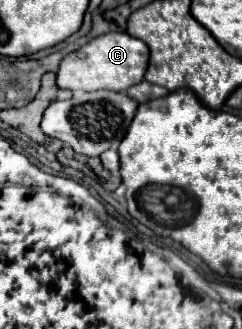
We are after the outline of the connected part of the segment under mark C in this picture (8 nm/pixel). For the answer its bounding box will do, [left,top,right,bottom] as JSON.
[58,32,148,92]

